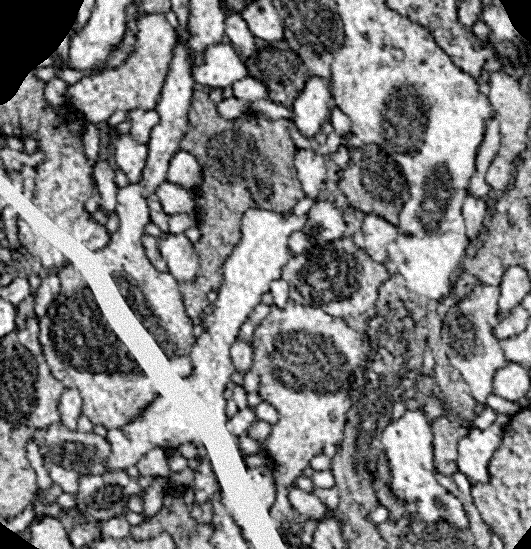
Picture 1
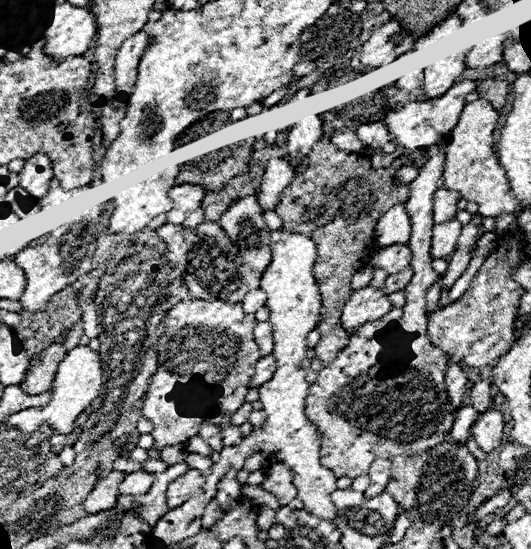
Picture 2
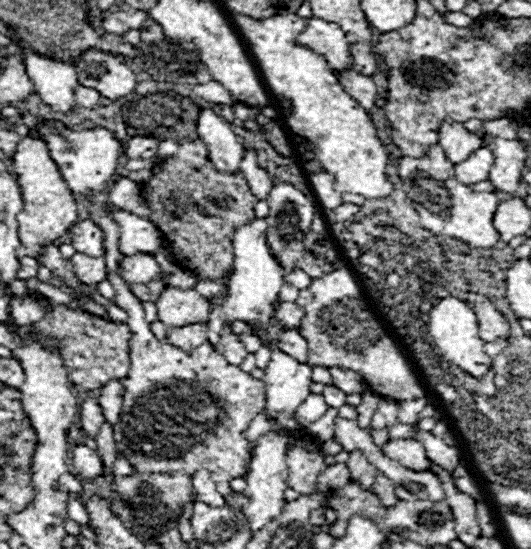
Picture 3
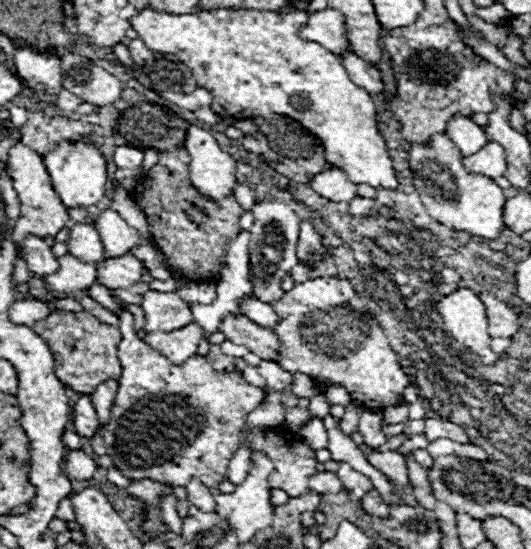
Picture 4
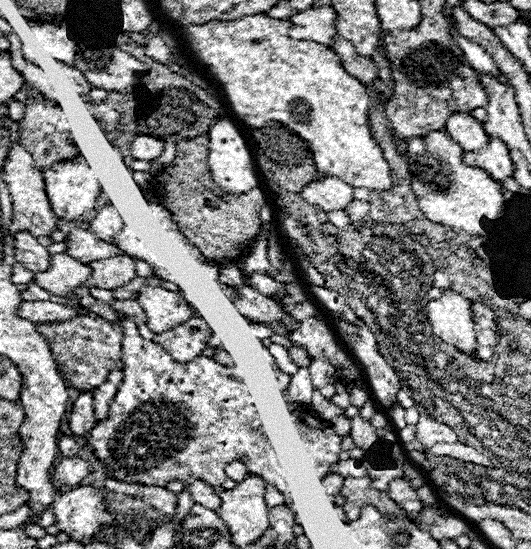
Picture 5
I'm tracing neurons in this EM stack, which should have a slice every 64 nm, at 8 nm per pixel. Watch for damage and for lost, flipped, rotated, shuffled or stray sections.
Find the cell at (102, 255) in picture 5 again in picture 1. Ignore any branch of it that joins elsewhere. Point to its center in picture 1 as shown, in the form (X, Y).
(142, 123)

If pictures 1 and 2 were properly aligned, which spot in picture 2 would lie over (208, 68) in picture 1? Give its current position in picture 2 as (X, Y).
(414, 129)

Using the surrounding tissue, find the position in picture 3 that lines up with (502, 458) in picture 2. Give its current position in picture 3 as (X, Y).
(81, 490)

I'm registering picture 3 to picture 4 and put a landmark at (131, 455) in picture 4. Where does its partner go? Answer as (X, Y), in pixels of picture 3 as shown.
(137, 452)

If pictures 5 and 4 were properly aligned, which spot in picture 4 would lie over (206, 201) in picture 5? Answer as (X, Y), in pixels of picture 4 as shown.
(186, 214)

